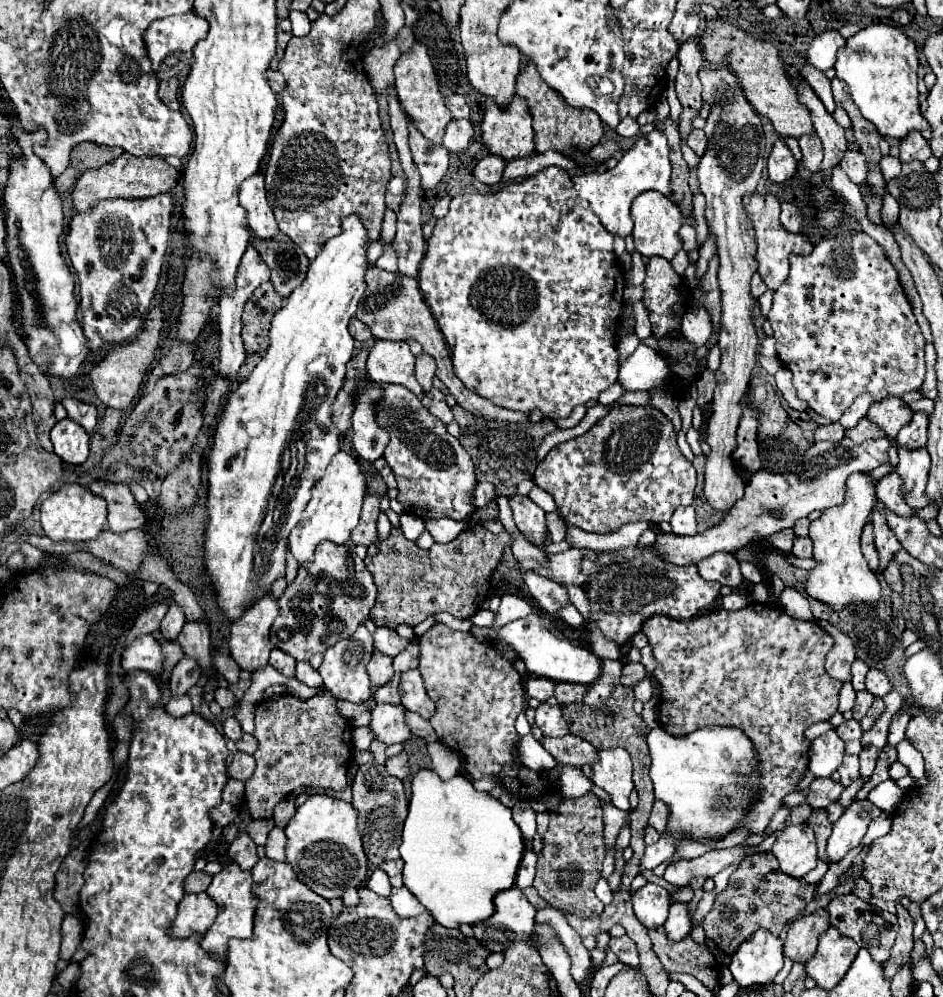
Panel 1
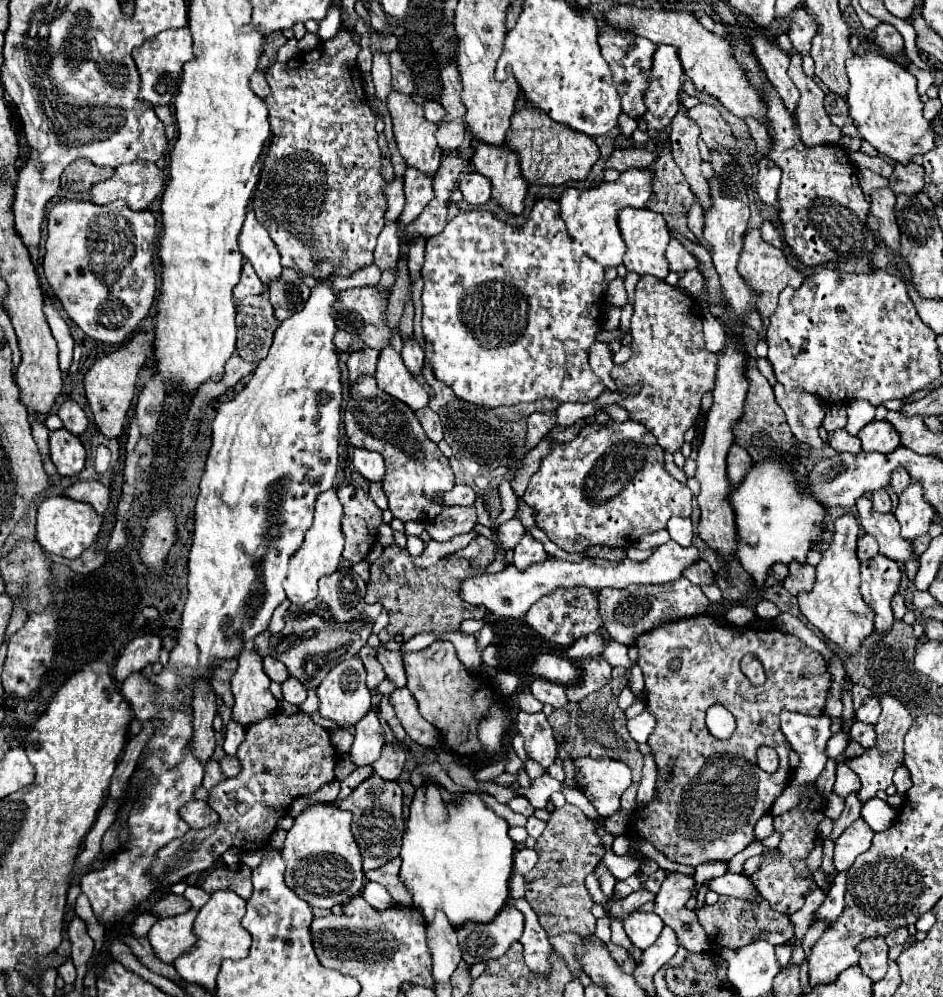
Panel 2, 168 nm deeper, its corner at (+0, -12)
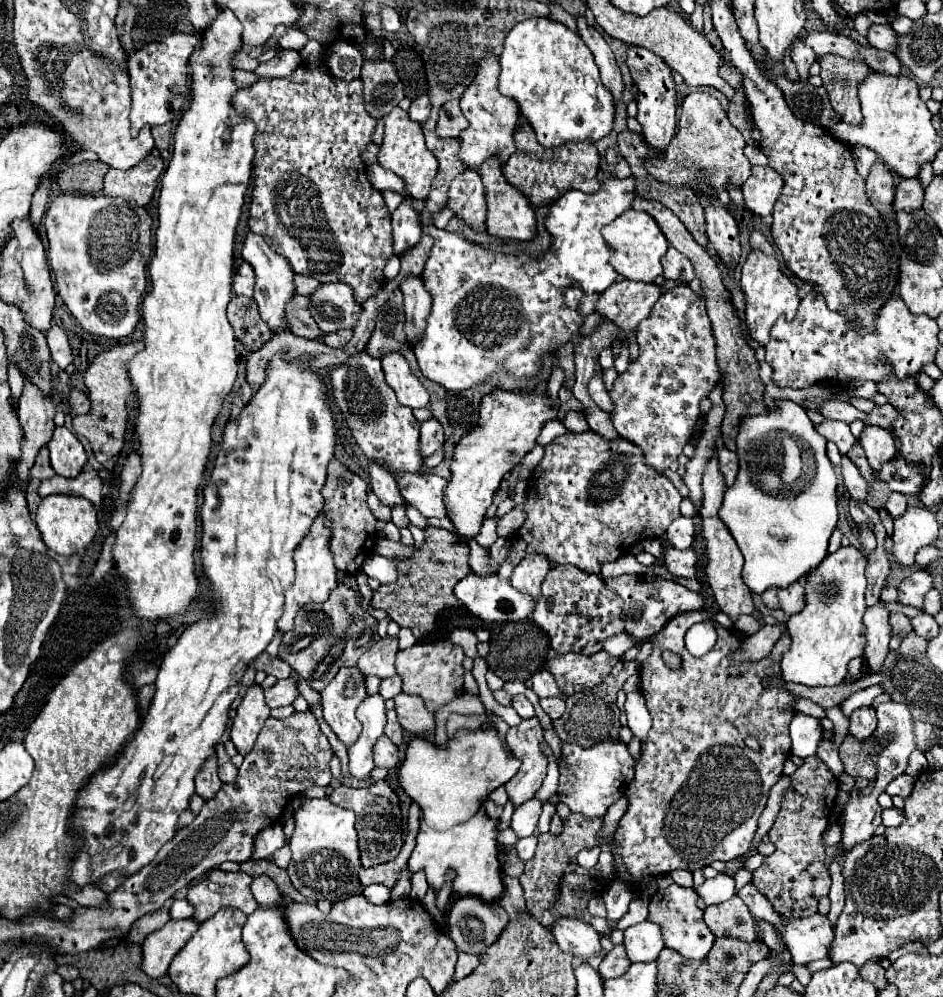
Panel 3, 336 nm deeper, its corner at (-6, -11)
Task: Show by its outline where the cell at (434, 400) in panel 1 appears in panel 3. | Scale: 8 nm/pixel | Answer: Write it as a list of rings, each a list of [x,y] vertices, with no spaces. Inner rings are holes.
[[[429,419],[421,423],[421,453],[423,457],[433,455],[437,449],[443,447],[445,443],[445,435],[443,435],[443,427],[439,425],[439,421]]]

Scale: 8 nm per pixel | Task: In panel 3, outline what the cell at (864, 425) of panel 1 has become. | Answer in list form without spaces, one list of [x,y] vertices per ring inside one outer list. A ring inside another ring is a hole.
[[[827,419],[827,421],[823,421],[821,425],[817,425],[815,429],[817,429],[827,441],[833,441],[833,443],[839,447],[841,455],[845,455],[845,453],[857,443],[857,437],[853,437],[849,425],[843,423],[843,421],[829,421],[829,419]]]

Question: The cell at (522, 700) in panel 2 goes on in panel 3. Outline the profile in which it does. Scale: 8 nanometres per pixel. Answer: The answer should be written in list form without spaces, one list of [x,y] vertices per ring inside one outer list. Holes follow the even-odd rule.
[[[515,695],[511,705],[513,705],[513,709],[519,713],[519,717],[523,717],[523,719],[535,717],[535,707],[533,707],[533,703],[531,703],[525,695]]]

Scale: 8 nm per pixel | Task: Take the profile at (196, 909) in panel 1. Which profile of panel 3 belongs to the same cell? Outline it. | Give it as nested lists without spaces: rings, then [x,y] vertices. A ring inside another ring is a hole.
[[[173,919],[155,933],[149,933],[143,941],[143,971],[153,979],[165,975],[173,957],[185,947],[197,927],[195,919]]]

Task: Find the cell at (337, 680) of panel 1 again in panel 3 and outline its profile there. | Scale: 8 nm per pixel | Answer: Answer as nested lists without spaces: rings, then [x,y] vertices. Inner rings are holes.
[[[343,667],[321,691],[323,717],[337,737],[349,747],[361,735],[361,723],[355,717],[355,709],[367,697],[365,675],[357,667]]]

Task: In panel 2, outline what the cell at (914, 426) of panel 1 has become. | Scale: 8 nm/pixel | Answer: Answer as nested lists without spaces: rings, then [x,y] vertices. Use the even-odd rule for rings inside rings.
[[[897,470],[897,474],[893,474],[893,478],[891,478],[893,492],[899,496],[907,486],[909,486],[909,476],[905,474],[905,470]]]

